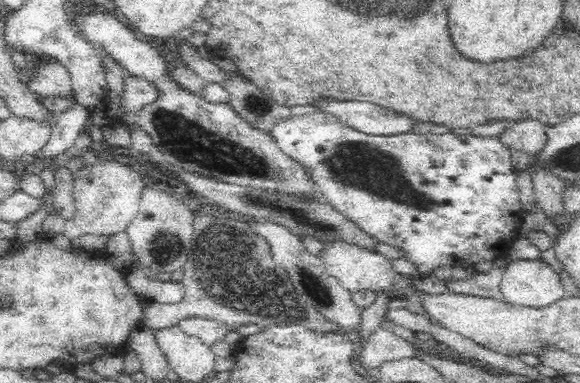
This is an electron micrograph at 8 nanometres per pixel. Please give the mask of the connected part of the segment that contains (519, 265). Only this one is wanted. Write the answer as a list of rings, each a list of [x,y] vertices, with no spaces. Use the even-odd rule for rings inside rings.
[[[541,258],[507,260],[499,288],[506,303],[535,309],[564,297],[559,274]]]

